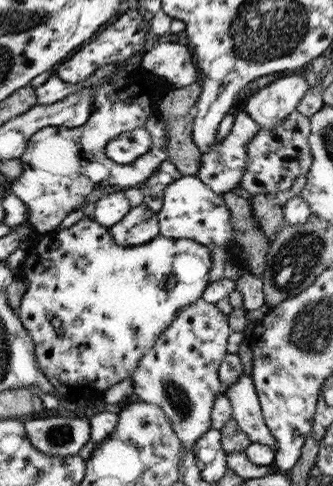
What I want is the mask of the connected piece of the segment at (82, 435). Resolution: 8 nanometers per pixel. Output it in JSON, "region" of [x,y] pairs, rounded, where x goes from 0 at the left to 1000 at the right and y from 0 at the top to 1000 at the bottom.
{"region":[[[240,854],[105,860],[69,874],[84,912],[132,936],[228,936],[267,905],[267,866]]]}

